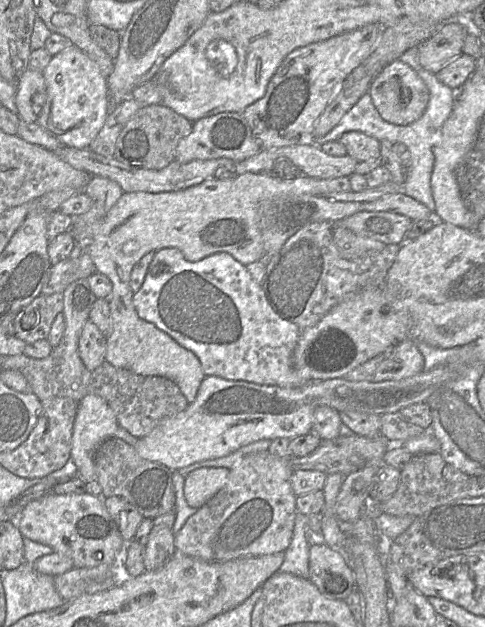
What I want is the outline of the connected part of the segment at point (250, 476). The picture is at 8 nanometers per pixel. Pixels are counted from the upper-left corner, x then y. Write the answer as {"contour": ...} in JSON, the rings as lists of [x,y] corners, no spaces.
{"contour":[[[267,450],[249,454],[233,465],[224,486],[198,508],[175,534],[176,551],[207,562],[225,562],[284,552],[291,543],[297,513],[297,497],[292,491],[290,481],[294,470],[288,459],[289,457],[272,455]]]}

